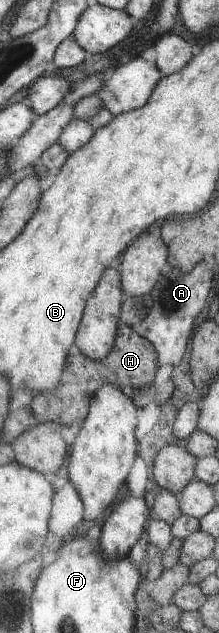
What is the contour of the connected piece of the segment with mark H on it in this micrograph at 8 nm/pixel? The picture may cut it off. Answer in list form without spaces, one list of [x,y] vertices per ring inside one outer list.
[[[118,325],[113,349],[109,351],[107,357],[100,360],[92,360],[81,352],[77,354],[67,354],[61,381],[51,393],[36,393],[29,401],[29,411],[32,415],[33,423],[43,421],[51,422],[51,415],[55,415],[55,423],[60,425],[81,425],[85,419],[88,403],[92,394],[104,383],[111,383],[115,387],[131,387],[131,401],[136,408],[147,407],[147,405],[158,405],[163,407],[171,397],[173,384],[170,379],[161,385],[152,382],[154,371],[157,366],[156,353],[153,346],[126,325]]]

